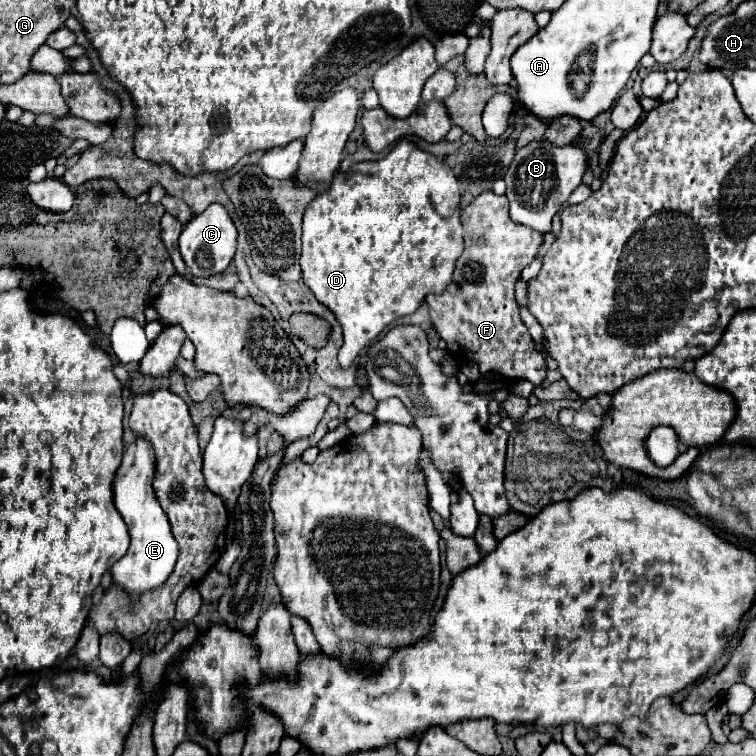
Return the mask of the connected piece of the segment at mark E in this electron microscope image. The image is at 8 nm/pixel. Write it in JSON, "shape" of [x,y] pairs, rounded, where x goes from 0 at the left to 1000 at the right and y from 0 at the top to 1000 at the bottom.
{"shape":[[[181,579],[181,585],[176,585],[165,595],[160,616],[155,619],[149,635],[149,664],[157,680],[163,683],[165,693],[171,696],[173,722],[168,733],[160,741],[155,741],[155,746],[149,746],[147,759],[149,759],[149,772],[165,778],[171,788],[189,788],[200,778],[210,778],[213,772],[218,772],[237,735],[237,720],[229,712],[224,688],[213,675],[200,646],[202,624],[205,624],[202,593],[197,593],[197,585],[192,579]]]}

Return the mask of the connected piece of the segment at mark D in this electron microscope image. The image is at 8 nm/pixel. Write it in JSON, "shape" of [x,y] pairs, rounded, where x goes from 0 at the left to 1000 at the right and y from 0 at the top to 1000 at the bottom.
{"shape":[[[530,185],[525,188],[517,201],[499,212],[499,214],[475,214],[467,217],[462,228],[446,228],[440,235],[440,243],[435,249],[435,254],[414,262],[403,278],[401,286],[401,336],[398,336],[398,357],[401,357],[401,373],[411,381],[411,386],[417,389],[417,394],[433,405],[443,418],[446,426],[454,434],[454,444],[456,444],[456,455],[448,463],[448,481],[451,484],[462,484],[470,471],[475,468],[475,463],[485,455],[491,455],[493,450],[499,450],[499,444],[522,426],[522,421],[546,415],[552,410],[552,405],[562,397],[565,389],[570,386],[589,386],[589,381],[597,373],[599,357],[602,357],[602,347],[612,333],[612,302],[610,302],[610,291],[607,291],[607,241],[599,230],[599,225],[581,209],[575,209],[573,204],[565,204],[560,198],[554,198],[549,190]]]}

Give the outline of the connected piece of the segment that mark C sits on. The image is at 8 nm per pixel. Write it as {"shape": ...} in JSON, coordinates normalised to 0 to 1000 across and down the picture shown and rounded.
{"shape":[[[279,270],[269,283],[258,286],[237,312],[239,339],[255,365],[292,362],[308,344],[313,325],[313,302],[292,270]]]}

